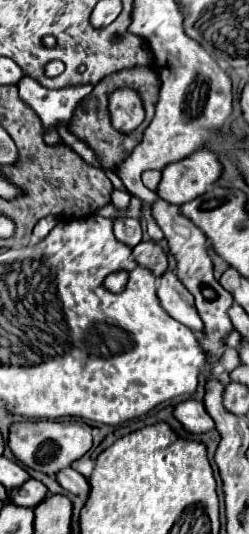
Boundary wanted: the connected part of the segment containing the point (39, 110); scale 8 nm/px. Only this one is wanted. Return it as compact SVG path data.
M21 78L19 96L39 116L45 130L45 144L55 146L61 142L59 124L69 124L77 104L89 96L90 85L71 86L63 90L47 90L33 78Z

